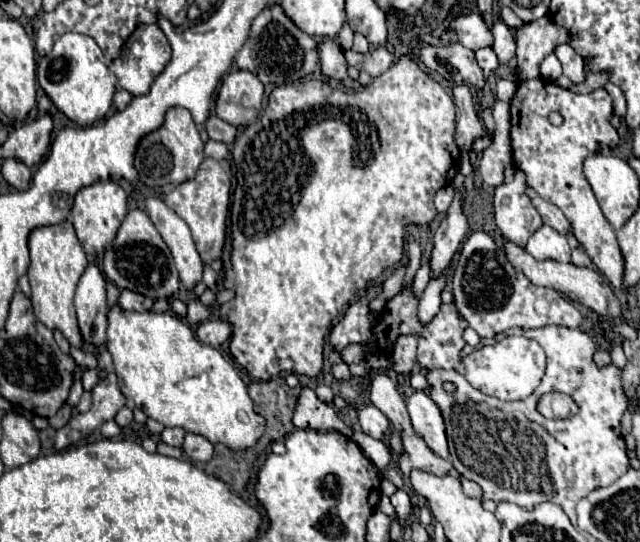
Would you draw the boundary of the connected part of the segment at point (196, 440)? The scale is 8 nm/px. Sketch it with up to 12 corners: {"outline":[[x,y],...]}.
{"outline":[[185,434],[183,452],[193,462],[207,462],[213,444],[205,436]]}

